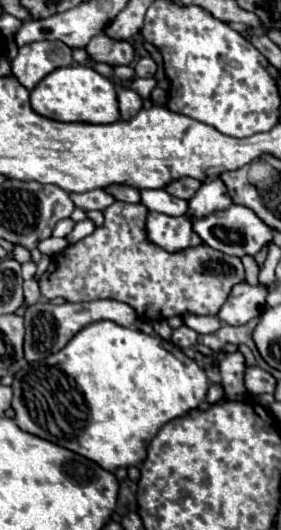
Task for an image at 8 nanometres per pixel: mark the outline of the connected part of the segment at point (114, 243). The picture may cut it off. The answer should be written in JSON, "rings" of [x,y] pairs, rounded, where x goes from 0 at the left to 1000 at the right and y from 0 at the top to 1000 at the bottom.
{"rings":[[[409,381],[367,396],[374,419],[310,449],[246,460],[224,475],[181,487],[174,509],[132,528],[146,555],[167,566],[224,558],[246,570],[302,570],[395,562],[488,581],[509,604],[594,604],[658,592],[765,596],[808,566],[822,543],[872,528],[872,509],[851,487],[779,479],[737,460],[694,472],[609,479],[544,457],[523,457],[509,434],[530,396],[509,385]]]}

